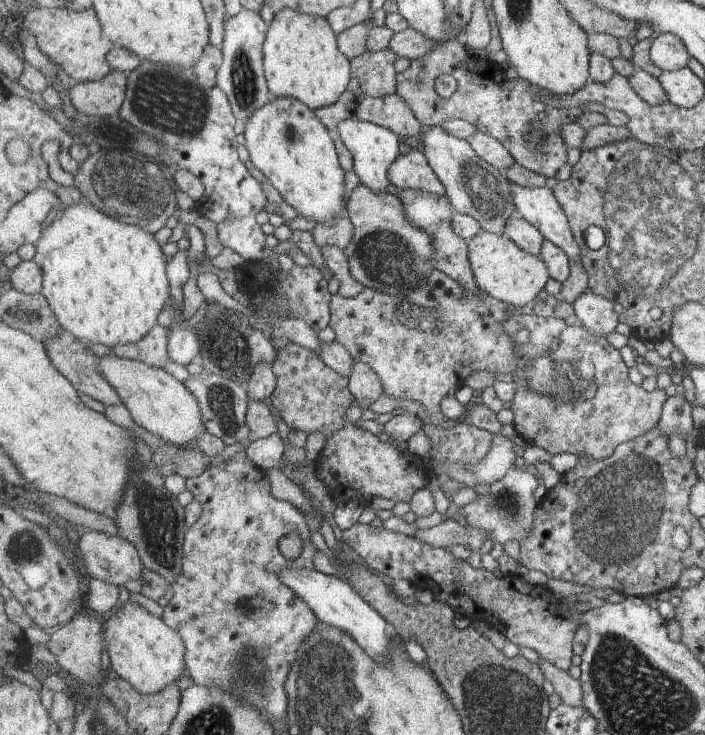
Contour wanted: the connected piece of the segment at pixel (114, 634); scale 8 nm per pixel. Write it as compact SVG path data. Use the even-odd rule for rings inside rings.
M127 600L105 623L104 642L110 658L110 672L128 680L137 690L146 695L157 694L187 673L188 647L182 634L141 604Z

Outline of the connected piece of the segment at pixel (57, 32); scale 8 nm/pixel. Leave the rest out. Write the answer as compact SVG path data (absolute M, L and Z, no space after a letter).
M31 6L24 17L23 26L27 27L35 36L39 50L59 64L70 76L70 80L75 80L75 82L98 81L112 71L108 54L116 46L104 34L103 26L94 8L70 11L59 7Z

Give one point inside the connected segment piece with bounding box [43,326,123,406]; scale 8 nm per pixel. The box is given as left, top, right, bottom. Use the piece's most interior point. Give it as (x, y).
(69, 354)

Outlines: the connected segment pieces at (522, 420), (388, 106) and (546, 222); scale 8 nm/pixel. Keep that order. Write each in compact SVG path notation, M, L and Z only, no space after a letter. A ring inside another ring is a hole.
M534 314L529 315L529 329L527 330L529 331L529 340L525 344L518 344L518 351L522 352L522 368L517 370L515 380L519 382L519 387L512 402L506 406L510 407L514 412L517 432L525 438L527 442L531 442L531 444L542 448L551 456L561 454L561 452L570 452L575 455L585 453L586 457L591 456L594 461L600 461L601 459L610 457L621 443L629 442L638 436L644 435L659 424L661 410L663 410L663 404L665 404L667 397L665 389L657 388L649 392L645 390L641 384L633 384L633 382L629 380L629 368L627 368L627 364L625 364L620 349L615 348L607 336L591 332L582 322L577 321L575 325L569 326L569 324L565 324L565 319L554 317L542 318Z
M397 93L384 97L361 96L355 116L362 121L380 124L399 136L418 137L426 131L409 104Z
M511 183L510 189L518 214L531 221L546 239L564 248L571 262L579 259L579 243L555 192L546 186L529 188L517 183Z

